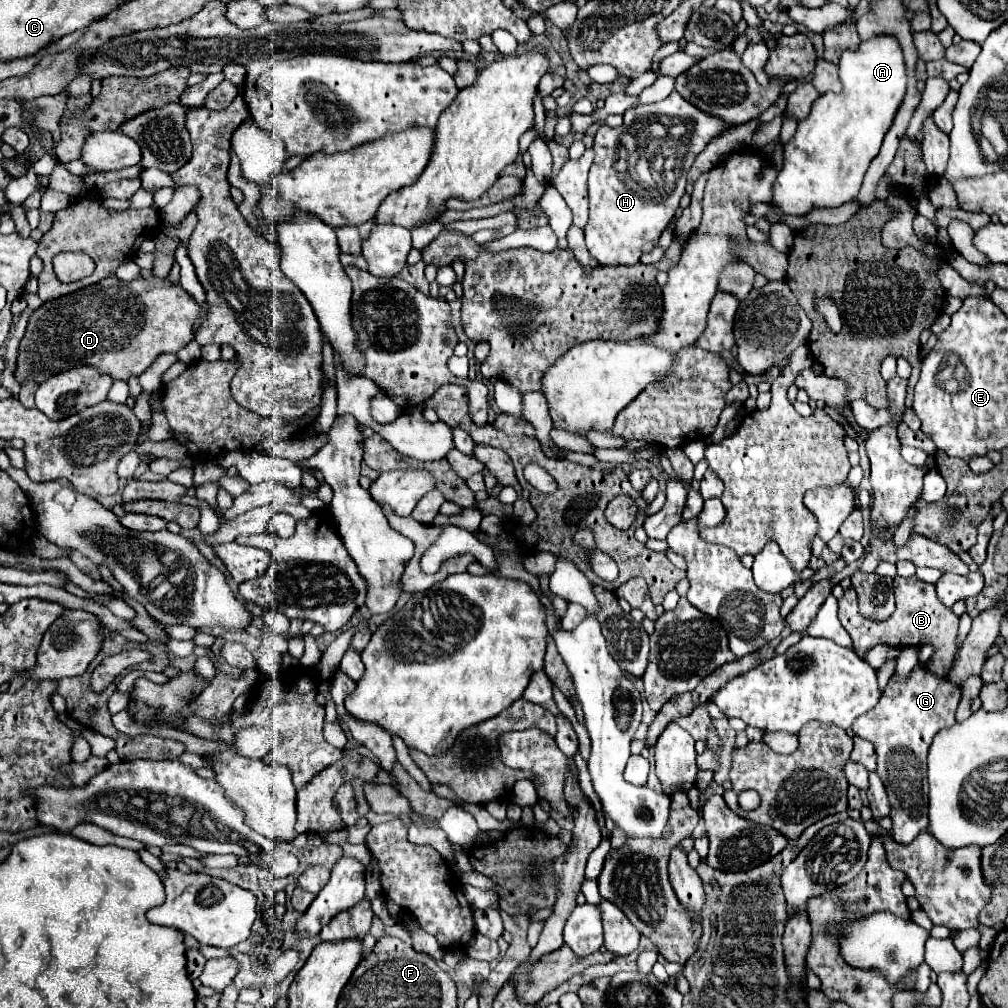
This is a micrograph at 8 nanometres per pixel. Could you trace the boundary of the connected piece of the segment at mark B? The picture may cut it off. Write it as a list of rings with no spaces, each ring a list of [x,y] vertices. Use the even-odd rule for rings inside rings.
[[[915,575],[913,577],[895,577],[893,591],[895,591],[895,605],[897,605],[895,613],[887,621],[877,623],[877,621],[865,619],[859,613],[855,589],[853,587],[845,589],[843,597],[839,599],[839,621],[847,629],[847,633],[851,635],[855,651],[859,655],[863,655],[875,645],[891,645],[891,647],[933,645],[935,653],[933,653],[927,669],[933,671],[935,675],[945,677],[951,663],[953,663],[953,655],[955,655],[955,637],[957,637],[957,625],[959,625],[957,615],[939,603],[939,599],[935,597],[933,583],[925,583]]]

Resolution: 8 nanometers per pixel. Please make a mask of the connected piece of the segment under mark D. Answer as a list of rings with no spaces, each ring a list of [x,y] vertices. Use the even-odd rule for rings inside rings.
[[[107,277],[95,285],[79,289],[71,295],[63,295],[43,303],[29,317],[27,331],[19,343],[19,355],[15,363],[15,379],[23,385],[25,381],[43,383],[51,375],[75,369],[79,365],[97,367],[99,373],[109,375],[113,381],[127,381],[131,375],[141,375],[157,355],[177,353],[193,339],[193,323],[199,315],[199,305],[181,287],[173,285],[169,279],[143,279],[121,281],[117,277]]]

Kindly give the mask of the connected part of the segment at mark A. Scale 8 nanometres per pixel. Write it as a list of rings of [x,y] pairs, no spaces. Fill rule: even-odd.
[[[875,37],[859,43],[857,51],[845,51],[839,61],[839,77],[843,91],[815,99],[809,117],[799,121],[795,135],[783,145],[783,167],[769,201],[773,209],[765,215],[769,223],[783,223],[785,215],[805,217],[813,209],[839,207],[859,195],[863,175],[877,157],[907,87],[897,39]]]

